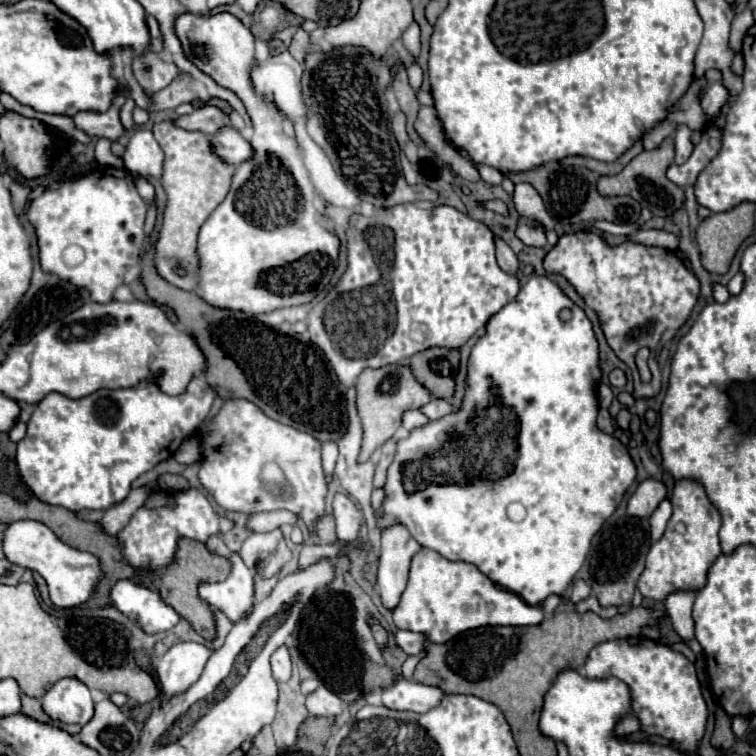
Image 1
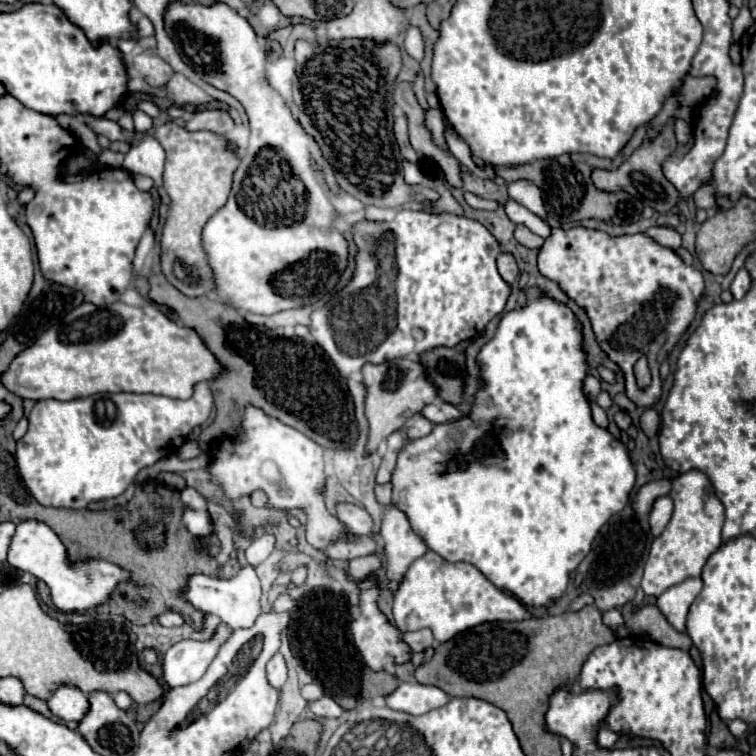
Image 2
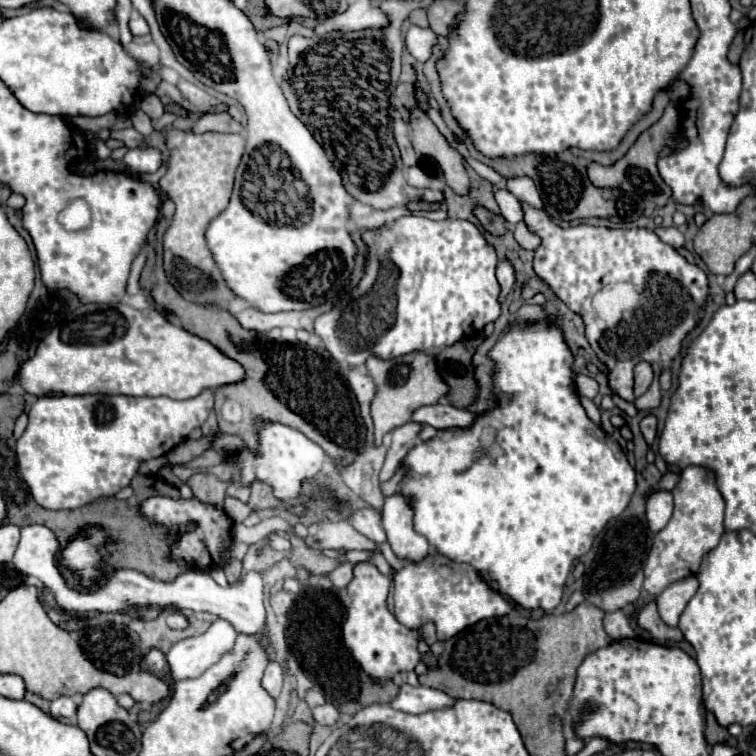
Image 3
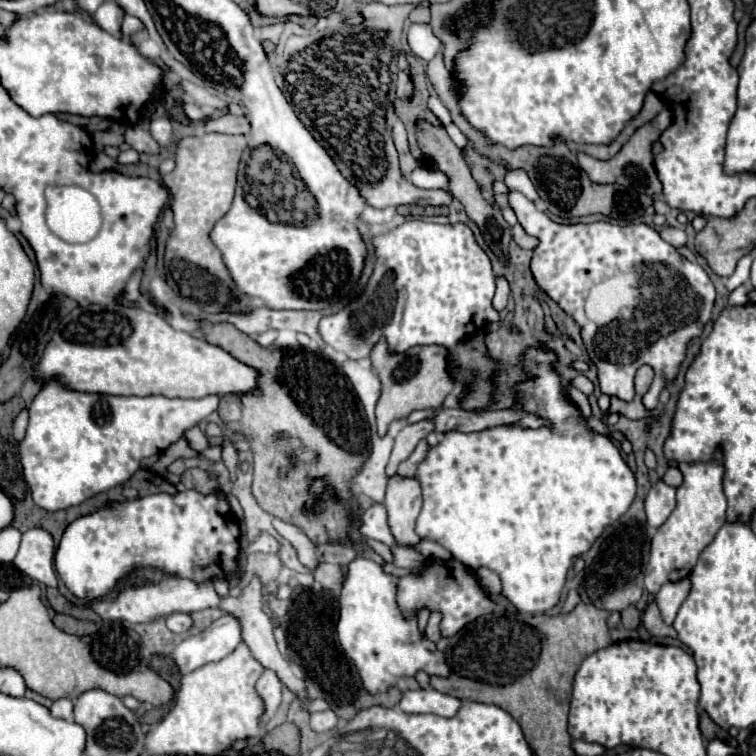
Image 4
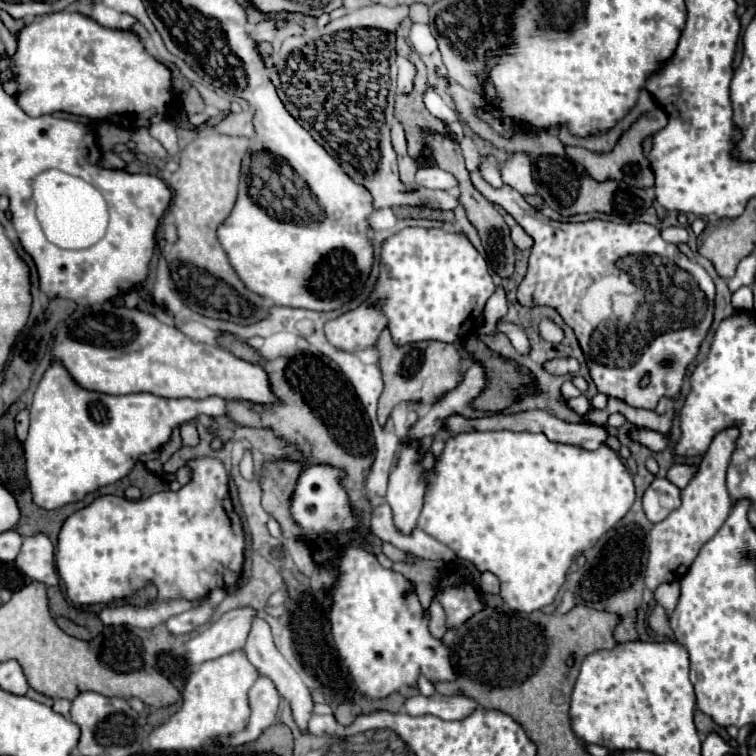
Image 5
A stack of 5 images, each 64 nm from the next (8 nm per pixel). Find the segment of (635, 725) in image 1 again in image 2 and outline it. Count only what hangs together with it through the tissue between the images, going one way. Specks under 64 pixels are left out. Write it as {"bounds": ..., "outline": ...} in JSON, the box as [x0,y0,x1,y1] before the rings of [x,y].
{"bounds":[598,728,620,748],"outline":[[[602,728],[600,734],[598,734],[598,744],[602,748],[612,748],[614,742],[616,742],[616,738],[620,738],[620,734],[612,732],[612,728]]]}

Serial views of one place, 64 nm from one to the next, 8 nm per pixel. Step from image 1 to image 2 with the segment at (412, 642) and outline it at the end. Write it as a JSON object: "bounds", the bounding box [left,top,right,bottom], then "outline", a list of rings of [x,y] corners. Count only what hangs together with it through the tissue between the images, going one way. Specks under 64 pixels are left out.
{"bounds":[402,628,434,652],"outline":[[[428,628],[416,630],[416,632],[404,632],[402,638],[408,644],[410,652],[422,652],[422,650],[434,646],[434,636],[432,636],[432,632]]]}

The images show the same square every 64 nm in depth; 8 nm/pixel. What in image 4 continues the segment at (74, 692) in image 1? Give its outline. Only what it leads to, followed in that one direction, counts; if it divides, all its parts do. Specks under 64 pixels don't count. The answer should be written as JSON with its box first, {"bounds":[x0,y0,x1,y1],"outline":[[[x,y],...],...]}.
{"bounds":[50,698,74,720],"outline":[[[60,698],[60,700],[54,700],[54,704],[50,706],[50,714],[56,716],[56,718],[70,720],[72,718],[72,708],[74,708],[74,702],[72,700]]]}

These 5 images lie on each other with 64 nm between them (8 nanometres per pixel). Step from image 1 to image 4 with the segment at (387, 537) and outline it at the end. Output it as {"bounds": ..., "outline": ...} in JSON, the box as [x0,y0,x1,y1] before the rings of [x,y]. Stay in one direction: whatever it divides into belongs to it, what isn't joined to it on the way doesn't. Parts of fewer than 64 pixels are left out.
{"bounds":[384,476,422,548],"outline":[[[392,476],[388,482],[384,506],[388,512],[388,526],[398,546],[414,548],[422,540],[414,532],[414,524],[422,506],[422,494],[418,482],[412,478]]]}

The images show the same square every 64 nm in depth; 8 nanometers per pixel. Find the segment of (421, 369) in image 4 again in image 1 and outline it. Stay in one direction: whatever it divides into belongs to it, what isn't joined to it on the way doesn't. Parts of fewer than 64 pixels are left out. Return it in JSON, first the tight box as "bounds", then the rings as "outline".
{"bounds":[356,362,432,462],"outline":[[[404,362],[390,364],[378,370],[366,368],[358,376],[358,382],[356,382],[356,408],[358,408],[358,416],[364,430],[358,462],[366,462],[378,446],[382,446],[386,440],[390,440],[396,434],[402,422],[404,410],[420,408],[426,402],[430,402],[430,398],[432,398],[430,392],[422,384],[416,382],[416,378],[412,376],[412,370]]]}

